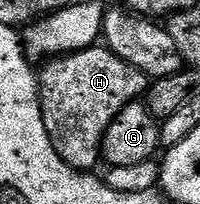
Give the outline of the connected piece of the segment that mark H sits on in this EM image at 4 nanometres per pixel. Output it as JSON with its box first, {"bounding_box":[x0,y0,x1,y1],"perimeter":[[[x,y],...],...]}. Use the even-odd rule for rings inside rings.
{"bounding_box":[38,45,149,171],"perimeter":[[[93,45],[88,50],[78,50],[75,54],[52,58],[46,63],[44,70],[38,71],[39,103],[41,116],[45,120],[45,132],[49,132],[49,140],[53,148],[75,170],[94,171],[95,165],[100,165],[103,137],[113,124],[117,112],[136,101],[146,91],[149,80],[140,70],[126,66],[112,50]]]}

